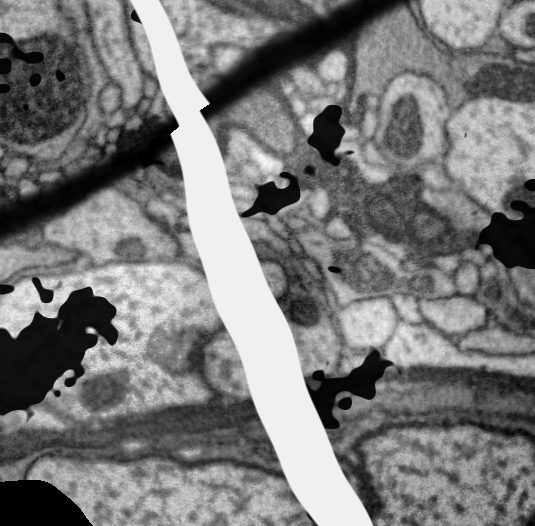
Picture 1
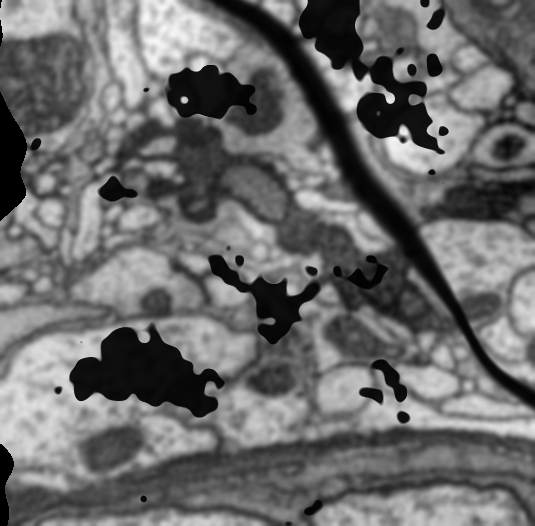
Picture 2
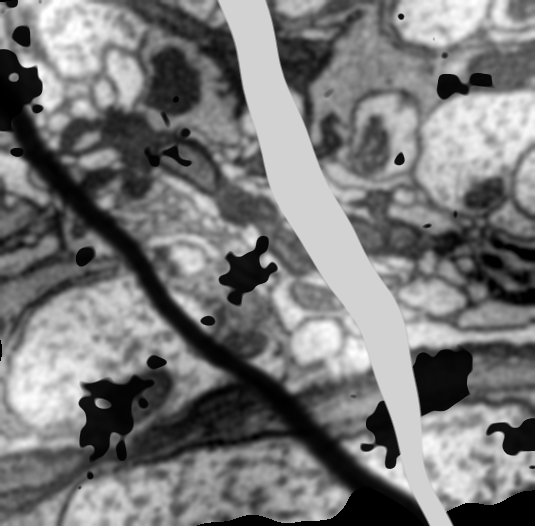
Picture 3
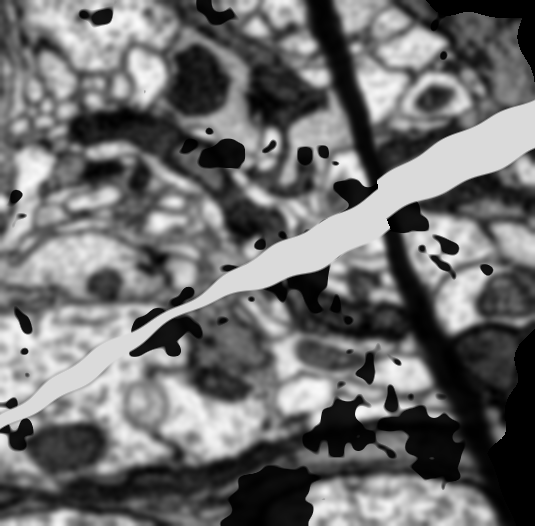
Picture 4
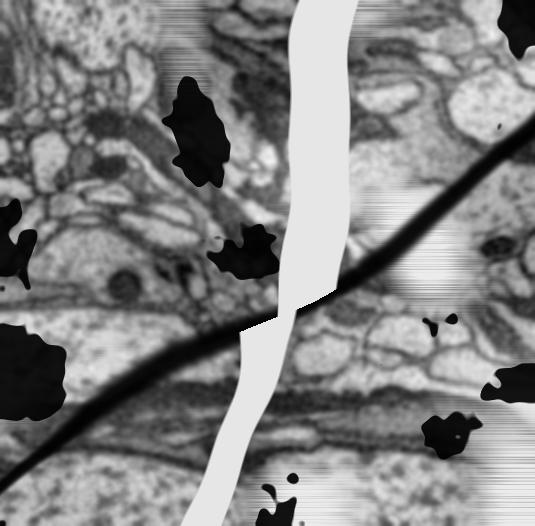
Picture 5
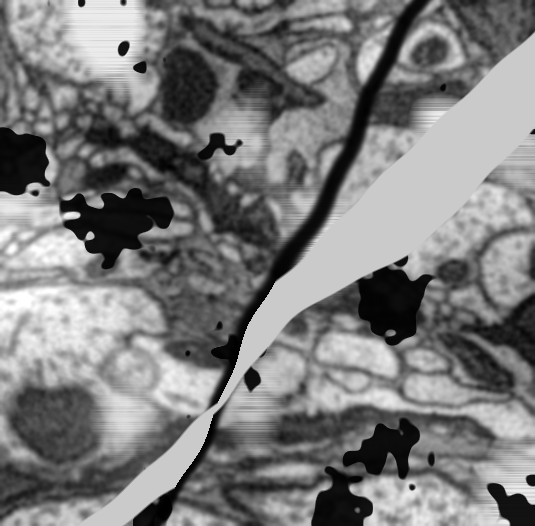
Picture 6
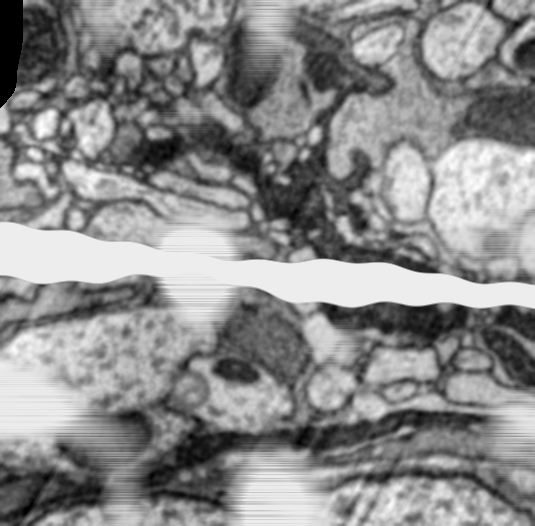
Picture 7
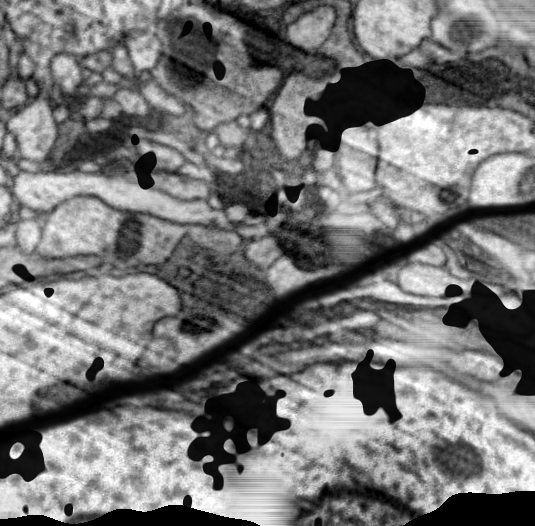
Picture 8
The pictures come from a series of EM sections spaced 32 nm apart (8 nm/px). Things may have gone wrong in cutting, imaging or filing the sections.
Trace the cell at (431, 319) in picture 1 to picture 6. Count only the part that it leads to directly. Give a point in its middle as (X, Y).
(365, 351)

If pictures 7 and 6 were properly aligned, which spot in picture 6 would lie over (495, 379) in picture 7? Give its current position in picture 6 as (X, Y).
(458, 380)

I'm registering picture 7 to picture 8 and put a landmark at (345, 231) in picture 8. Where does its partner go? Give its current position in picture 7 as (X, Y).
(387, 256)

